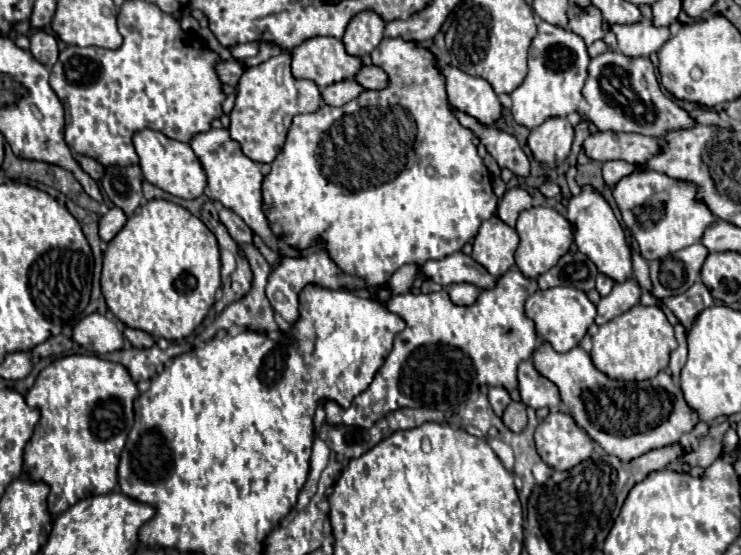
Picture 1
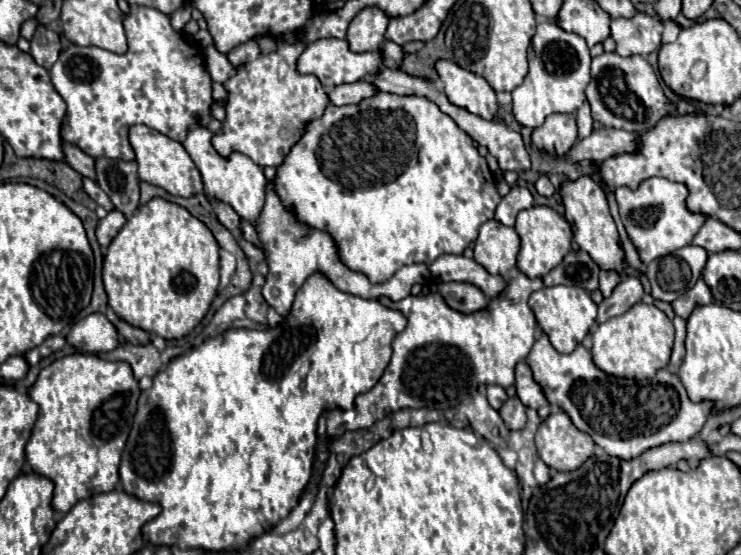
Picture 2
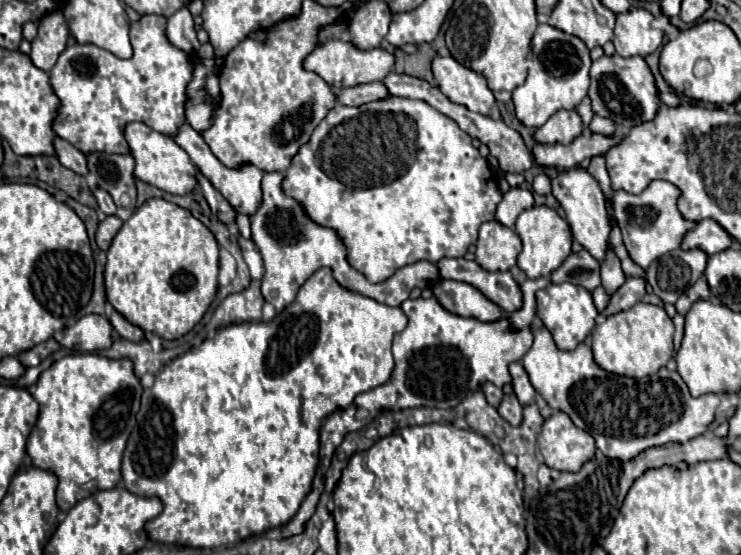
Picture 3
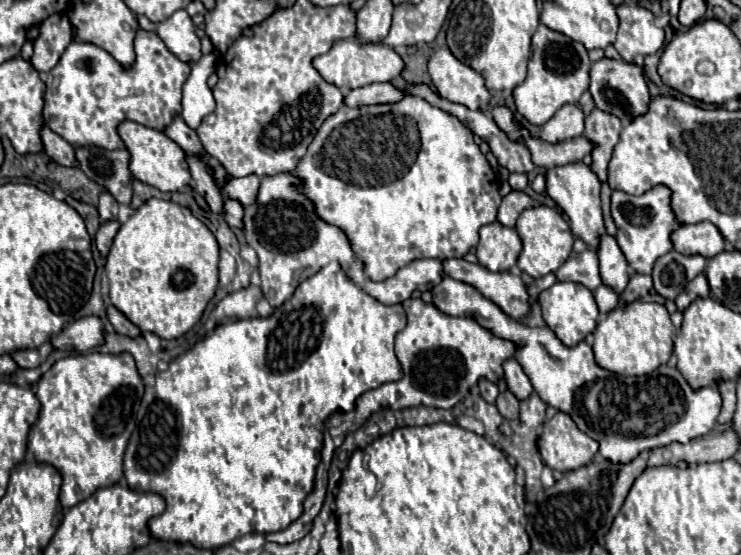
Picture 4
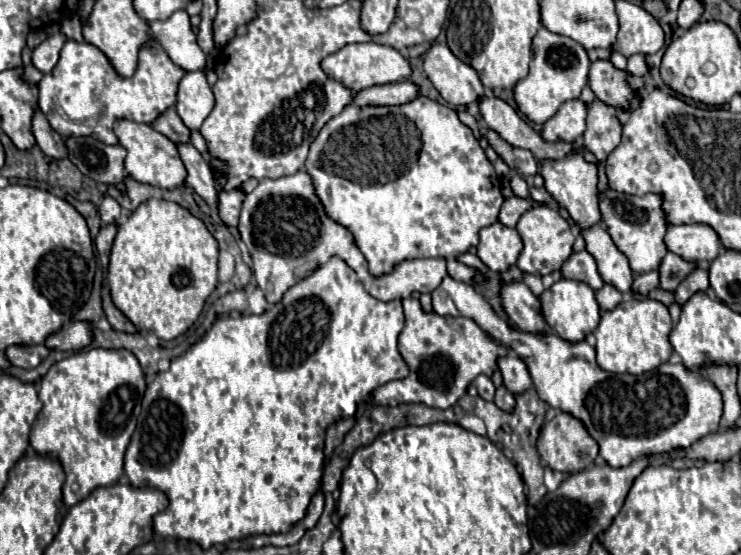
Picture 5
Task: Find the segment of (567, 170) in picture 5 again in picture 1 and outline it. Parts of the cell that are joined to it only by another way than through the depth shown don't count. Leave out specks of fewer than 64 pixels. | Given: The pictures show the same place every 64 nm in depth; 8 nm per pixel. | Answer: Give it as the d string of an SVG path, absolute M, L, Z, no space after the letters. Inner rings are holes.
M584 186L580 196L574 196L570 200L566 218L572 224L574 242L576 242L578 250L596 264L600 274L612 278L614 282L626 282L626 280L634 278L632 250L626 242L626 234L614 214L614 210L608 206L608 202L596 190L592 190L592 186Z

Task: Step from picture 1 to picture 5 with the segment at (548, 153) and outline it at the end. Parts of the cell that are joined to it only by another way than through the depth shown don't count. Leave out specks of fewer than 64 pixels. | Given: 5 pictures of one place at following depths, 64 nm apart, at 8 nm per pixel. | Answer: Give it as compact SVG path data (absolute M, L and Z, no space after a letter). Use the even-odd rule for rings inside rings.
M570 100L544 124L542 138L548 142L576 142L586 130L586 104L582 100Z

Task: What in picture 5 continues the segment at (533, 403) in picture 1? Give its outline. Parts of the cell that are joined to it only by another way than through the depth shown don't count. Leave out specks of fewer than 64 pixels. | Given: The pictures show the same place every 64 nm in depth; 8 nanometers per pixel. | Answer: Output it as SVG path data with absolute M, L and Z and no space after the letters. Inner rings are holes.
M508 354L504 358L498 360L498 368L502 372L504 378L504 386L512 392L512 394L522 394L532 386L532 378L528 374L526 364L516 358L514 354Z

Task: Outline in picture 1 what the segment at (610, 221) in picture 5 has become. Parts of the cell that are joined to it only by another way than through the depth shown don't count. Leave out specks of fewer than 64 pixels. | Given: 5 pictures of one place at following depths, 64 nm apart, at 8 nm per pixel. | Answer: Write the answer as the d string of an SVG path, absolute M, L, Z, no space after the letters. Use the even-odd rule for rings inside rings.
M636 164L636 170L624 176L612 190L616 206L620 210L624 226L638 242L642 258L662 260L672 252L678 252L694 242L700 242L704 230L716 224L716 216L710 208L696 198L698 186L684 180L674 180L662 172L646 170Z

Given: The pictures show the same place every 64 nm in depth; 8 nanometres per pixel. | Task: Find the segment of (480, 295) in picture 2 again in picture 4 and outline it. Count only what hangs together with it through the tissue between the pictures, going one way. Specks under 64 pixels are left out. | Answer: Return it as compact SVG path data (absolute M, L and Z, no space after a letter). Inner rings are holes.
M442 278L438 288L432 288L432 296L432 302L440 308L440 312L474 318L480 326L516 342L520 346L516 360L528 374L534 392L548 406L572 416L576 426L600 444L600 454L612 462L624 464L634 460L642 450L668 446L672 442L686 444L708 434L716 426L716 418L722 408L720 392L716 388L692 390L678 368L664 364L648 376L620 376L600 368L586 342L568 348L550 328L528 326L526 322L510 318L492 300L480 296L480 292L476 292L470 284Z

